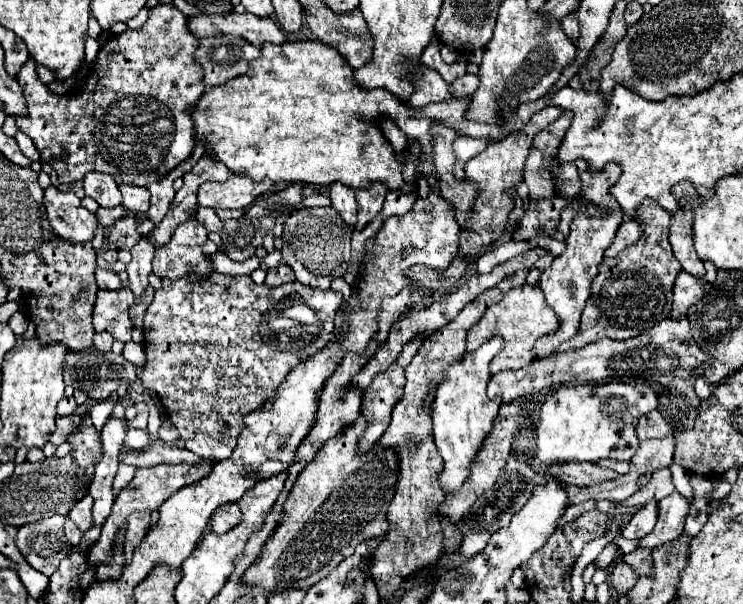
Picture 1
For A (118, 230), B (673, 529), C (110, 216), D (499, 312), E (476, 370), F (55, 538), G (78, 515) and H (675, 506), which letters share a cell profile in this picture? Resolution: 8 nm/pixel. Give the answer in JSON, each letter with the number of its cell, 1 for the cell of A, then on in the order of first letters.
{"A":1,"B":2,"C":3,"D":4,"E":5,"F":6,"G":7,"H":2}

